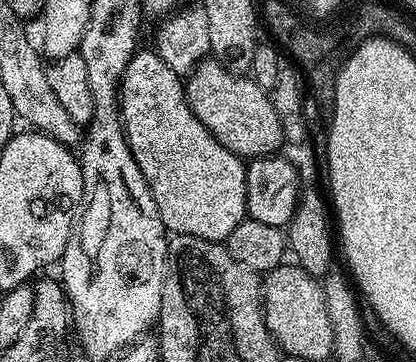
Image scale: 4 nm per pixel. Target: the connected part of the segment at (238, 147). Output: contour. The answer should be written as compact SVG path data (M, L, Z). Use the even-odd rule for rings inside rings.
M205 58L188 73L184 86L184 96L188 99L190 110L230 150L241 158L255 158L257 156L274 156L281 151L280 144L285 143L282 122L278 122L278 114L272 105L272 97L265 89L257 86L248 76L230 74L217 60Z

